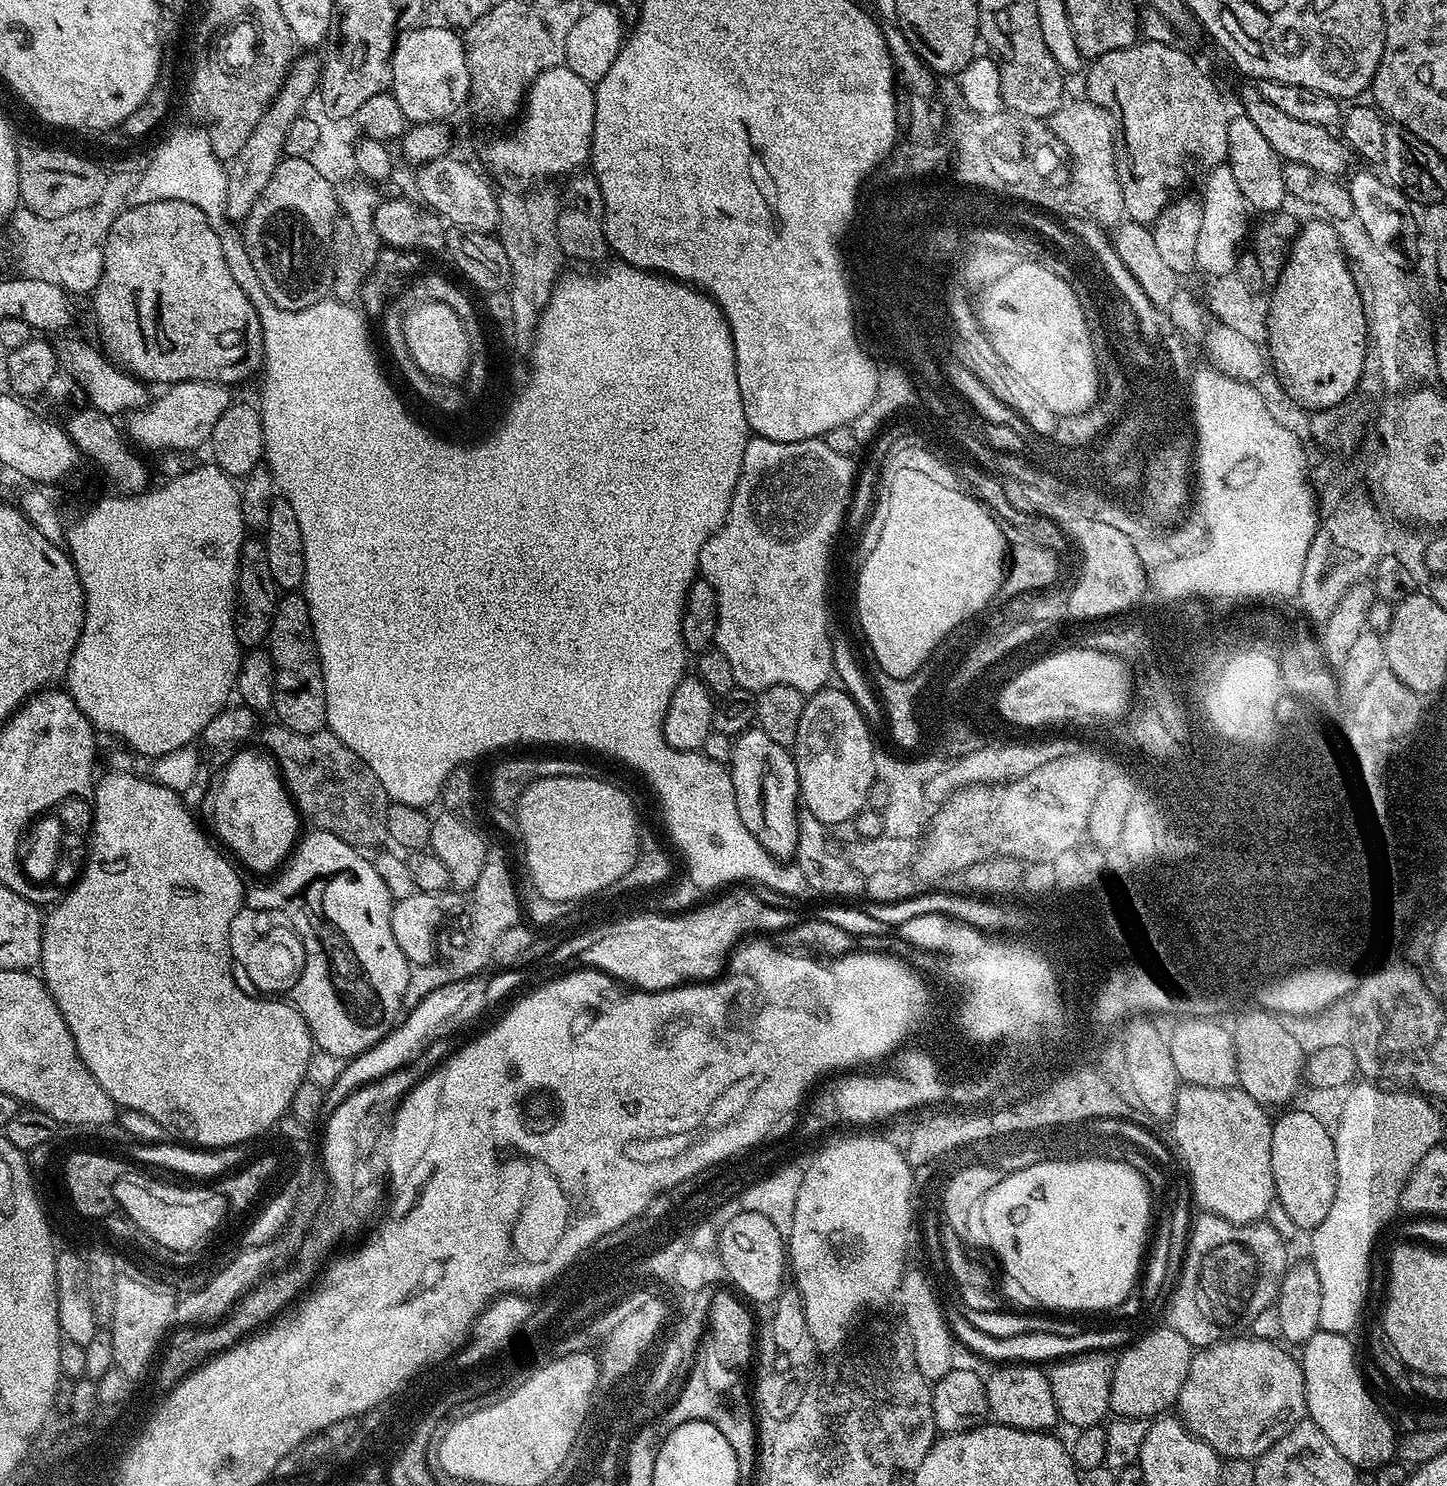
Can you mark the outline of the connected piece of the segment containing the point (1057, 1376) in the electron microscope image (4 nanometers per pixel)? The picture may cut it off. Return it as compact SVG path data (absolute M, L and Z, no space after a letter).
M1104 1350L1079 1352L1076 1356L1055 1361L1047 1369L1047 1373L1050 1394L1054 1394L1057 1417L1063 1423L1065 1420L1066 1423L1073 1424L1076 1430L1099 1425L1110 1412L1110 1386L1112 1385L1113 1367L1113 1357Z

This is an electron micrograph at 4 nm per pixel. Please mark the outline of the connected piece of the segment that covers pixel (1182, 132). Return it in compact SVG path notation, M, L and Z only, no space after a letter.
M1144 40L1122 50L1110 50L1110 54L1102 54L1086 68L1087 99L1107 110L1118 129L1116 169L1122 186L1124 215L1139 224L1151 225L1191 176L1199 177L1221 167L1228 155L1226 130L1230 112L1224 109L1224 100L1215 82L1196 65L1194 57L1187 56L1178 47L1175 43L1162 45Z

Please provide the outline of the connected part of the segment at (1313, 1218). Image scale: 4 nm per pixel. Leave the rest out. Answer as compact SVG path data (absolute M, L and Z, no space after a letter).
M1288 1112L1272 1124L1270 1162L1276 1187L1275 1203L1290 1214L1298 1230L1317 1228L1330 1214L1336 1189L1336 1155L1333 1133L1312 1112Z

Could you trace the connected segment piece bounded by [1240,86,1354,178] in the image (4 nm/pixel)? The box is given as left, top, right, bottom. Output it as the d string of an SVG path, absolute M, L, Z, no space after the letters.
M1256 86L1242 89L1240 100L1244 103L1243 115L1248 116L1250 122L1254 122L1255 128L1266 137L1266 142L1270 142L1274 154L1278 154L1281 161L1302 162L1302 166L1310 166L1313 170L1318 170L1333 178L1343 177L1353 167L1353 165L1351 166L1352 160L1354 161L1352 149L1337 133L1335 136L1332 130L1325 125L1298 122L1298 118L1290 118L1290 114L1282 114L1282 110L1278 110L1278 106L1266 102L1266 98L1262 98L1260 89Z

